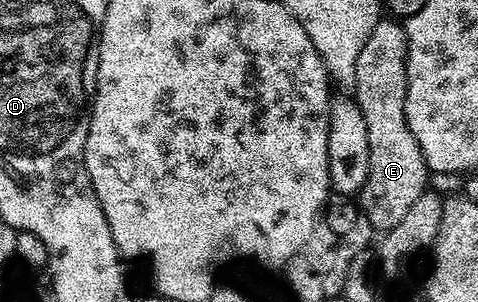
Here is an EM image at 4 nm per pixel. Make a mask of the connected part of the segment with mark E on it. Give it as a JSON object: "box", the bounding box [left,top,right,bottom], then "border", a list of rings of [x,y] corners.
{"box":[351,18,431,230],"border":[[[383,18],[376,24],[371,35],[363,46],[355,66],[356,85],[351,90],[363,114],[363,122],[367,122],[367,146],[369,147],[369,173],[367,182],[359,193],[359,207],[369,223],[377,230],[388,230],[399,226],[403,214],[411,210],[415,198],[419,198],[427,190],[425,184],[431,179],[429,167],[425,165],[423,150],[419,150],[419,142],[415,142],[415,134],[407,126],[405,117],[406,86],[406,34],[404,25],[391,18]]]}

